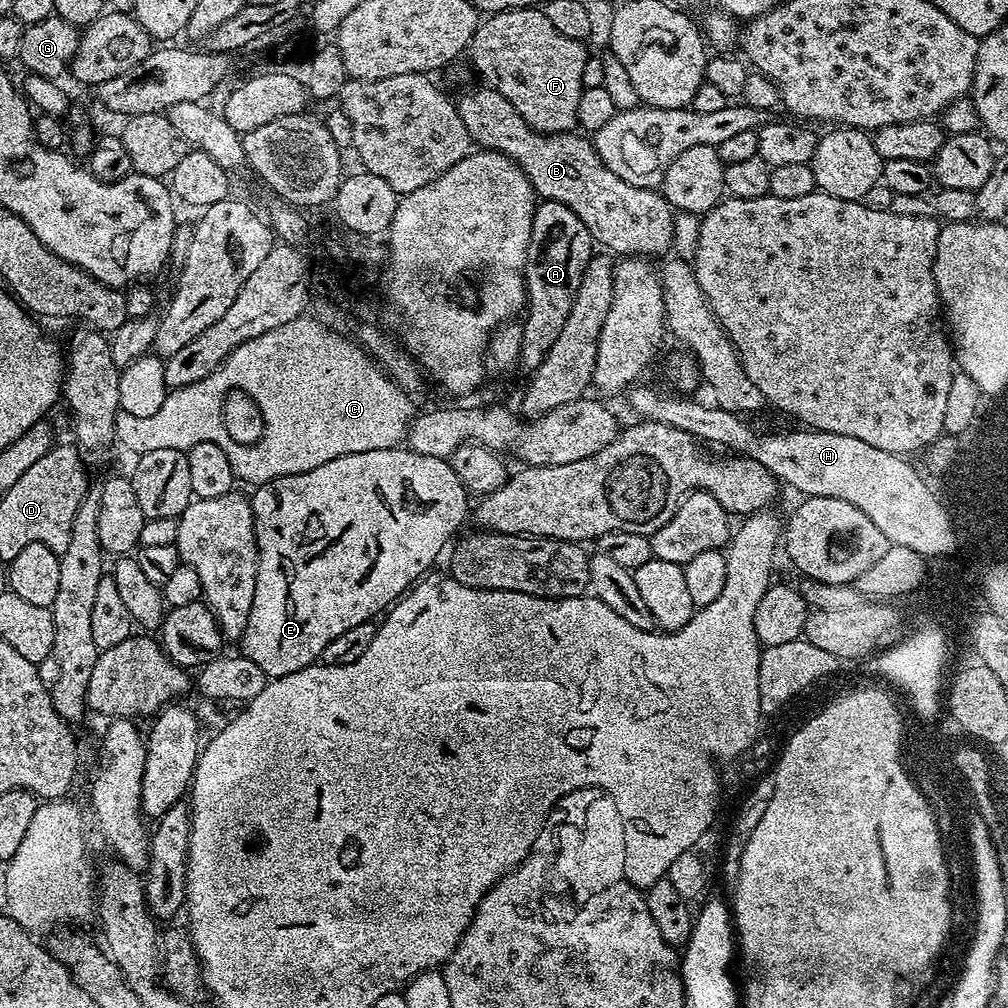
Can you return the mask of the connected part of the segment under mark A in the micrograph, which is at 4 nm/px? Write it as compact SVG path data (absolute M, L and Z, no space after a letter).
M553 200L537 203L530 230L528 260L524 264L526 315L522 320L524 337L520 364L528 370L534 370L544 361L544 355L550 346L554 346L558 334L562 334L562 326L566 326L566 318L570 318L570 310L578 294L582 270L586 270L593 254L593 238L586 226L582 226L582 218L578 218L570 206L562 206L562 202Z

